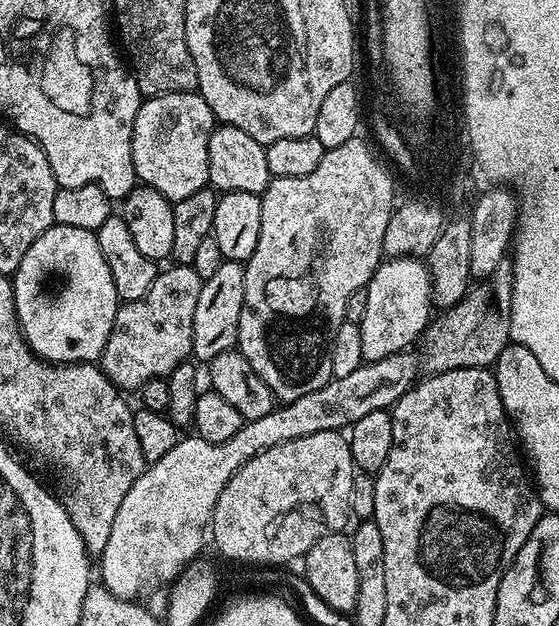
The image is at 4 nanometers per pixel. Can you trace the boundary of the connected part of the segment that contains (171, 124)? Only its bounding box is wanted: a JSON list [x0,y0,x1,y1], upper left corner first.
[132,92,213,203]

